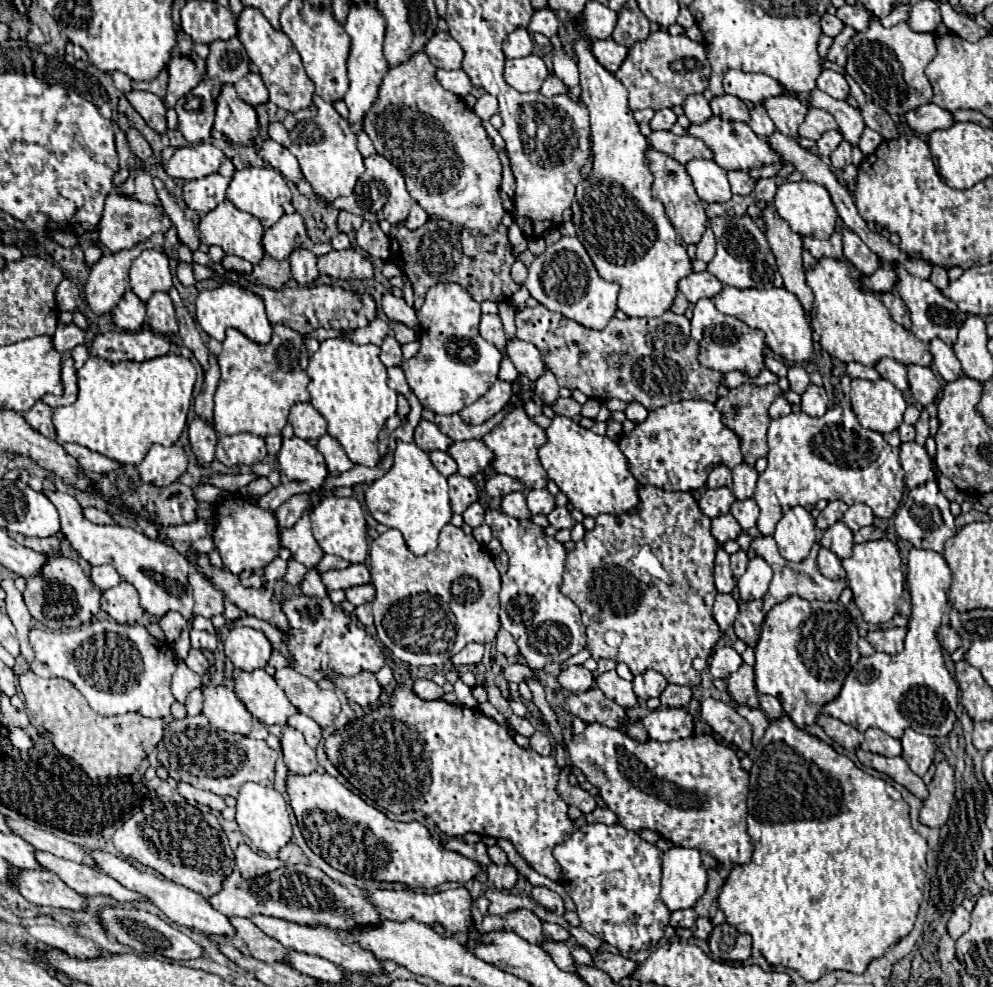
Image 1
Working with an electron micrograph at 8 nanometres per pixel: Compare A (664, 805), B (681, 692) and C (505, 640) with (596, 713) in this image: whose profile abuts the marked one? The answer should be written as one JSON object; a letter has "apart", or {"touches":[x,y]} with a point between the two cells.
{"A":{"touches":[604,725]},"B":"apart","C":"apart"}

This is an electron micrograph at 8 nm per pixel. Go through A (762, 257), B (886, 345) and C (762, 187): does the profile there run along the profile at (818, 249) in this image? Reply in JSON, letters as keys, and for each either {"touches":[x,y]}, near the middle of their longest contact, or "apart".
{"A":"apart","B":{"touches":[831,258]},"C":"apart"}

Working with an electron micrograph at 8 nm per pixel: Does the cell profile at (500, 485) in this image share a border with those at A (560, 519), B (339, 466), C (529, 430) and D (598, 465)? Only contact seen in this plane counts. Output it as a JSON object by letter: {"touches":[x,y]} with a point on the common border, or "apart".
{"A":"apart","B":"apart","C":{"touches":[511,477]},"D":"apart"}

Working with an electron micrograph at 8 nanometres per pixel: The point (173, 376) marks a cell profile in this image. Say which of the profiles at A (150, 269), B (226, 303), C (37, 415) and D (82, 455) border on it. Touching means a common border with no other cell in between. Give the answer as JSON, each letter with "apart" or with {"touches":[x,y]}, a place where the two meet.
{"A":"apart","B":"apart","C":{"touches":[53,424]},"D":{"touches":[93,451]}}

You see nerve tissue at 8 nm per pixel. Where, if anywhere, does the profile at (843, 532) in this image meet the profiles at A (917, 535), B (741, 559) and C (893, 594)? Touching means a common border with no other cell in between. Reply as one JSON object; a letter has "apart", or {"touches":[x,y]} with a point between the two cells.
{"A":"apart","B":"apart","C":{"touches":[851,554]}}

